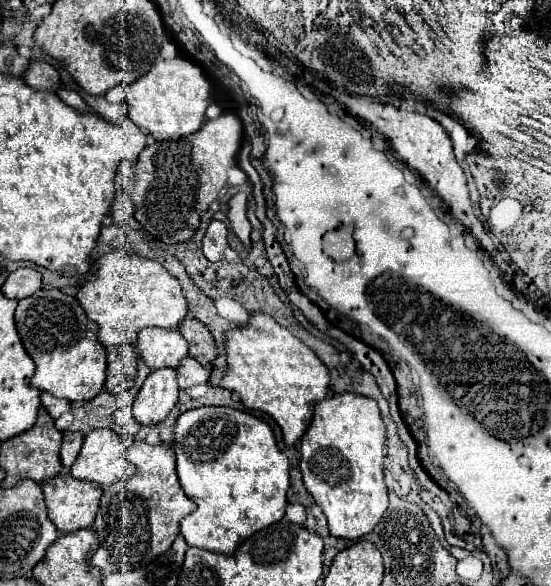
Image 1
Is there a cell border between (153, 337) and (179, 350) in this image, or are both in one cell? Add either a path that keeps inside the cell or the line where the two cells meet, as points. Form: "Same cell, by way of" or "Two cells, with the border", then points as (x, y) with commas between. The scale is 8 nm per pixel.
Same cell, by way of (175, 346)

